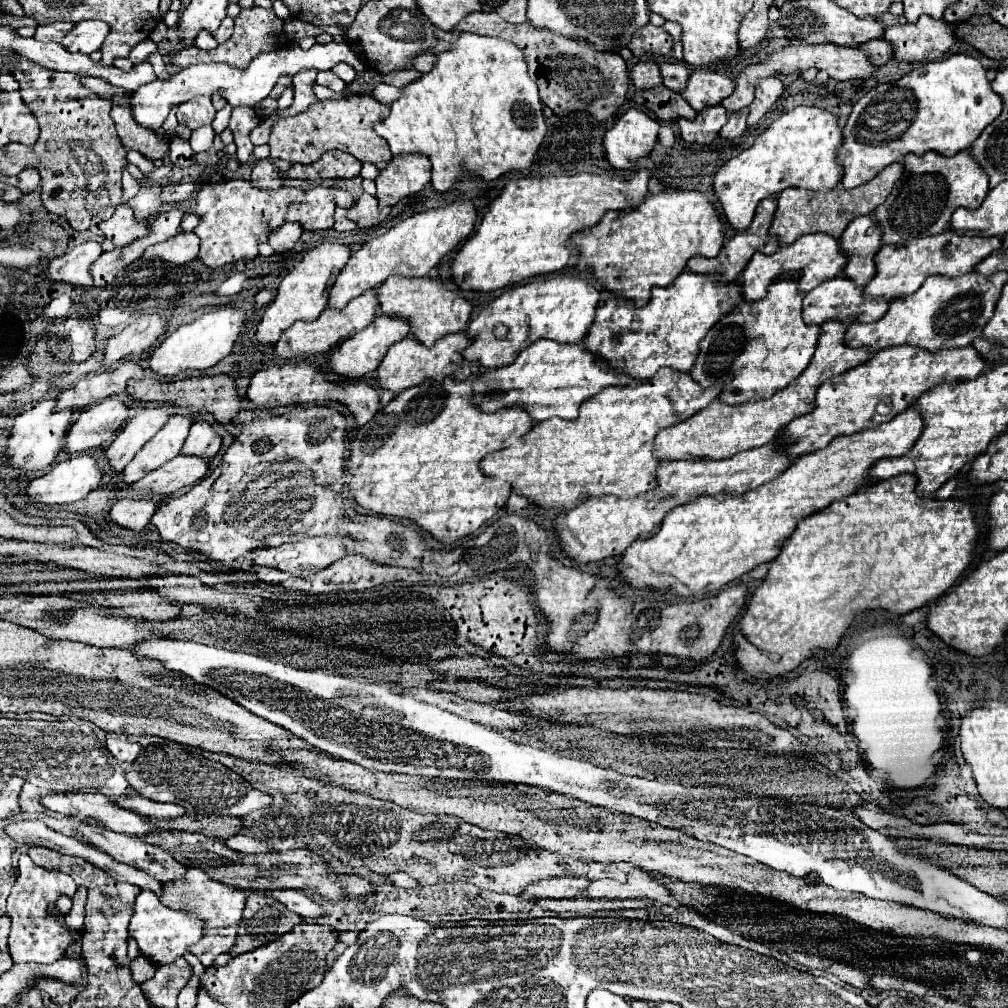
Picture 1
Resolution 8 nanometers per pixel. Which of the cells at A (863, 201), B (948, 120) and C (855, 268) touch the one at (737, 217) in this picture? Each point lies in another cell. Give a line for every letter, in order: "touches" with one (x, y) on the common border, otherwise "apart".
A: touches (808, 189)
B: touches (839, 159)
C: apart

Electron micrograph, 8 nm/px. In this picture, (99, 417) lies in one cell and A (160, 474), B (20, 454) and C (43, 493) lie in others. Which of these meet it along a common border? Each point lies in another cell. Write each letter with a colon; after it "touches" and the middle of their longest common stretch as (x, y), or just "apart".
A: apart
B: touches (66, 436)
C: touches (78, 452)

